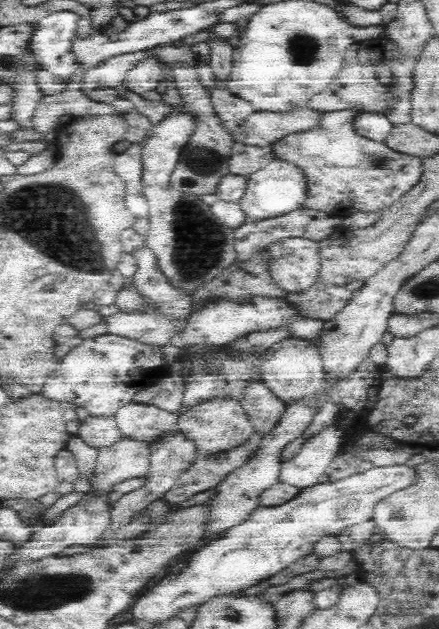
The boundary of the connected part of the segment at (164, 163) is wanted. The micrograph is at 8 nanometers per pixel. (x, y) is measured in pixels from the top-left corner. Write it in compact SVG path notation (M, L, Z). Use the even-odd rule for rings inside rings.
M183 112L172 113L153 127L141 156L141 181L145 187L170 187L173 172L193 127L193 118Z

